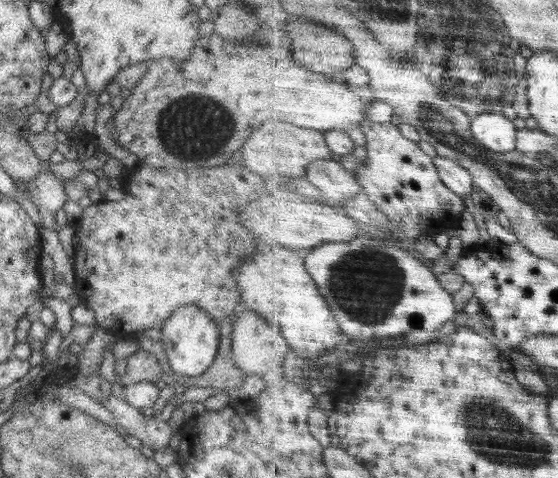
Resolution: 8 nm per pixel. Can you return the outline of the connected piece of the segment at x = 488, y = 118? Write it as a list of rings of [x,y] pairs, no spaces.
[[[500,112],[475,116],[472,126],[475,137],[488,148],[499,153],[515,151],[519,141],[518,126]]]

